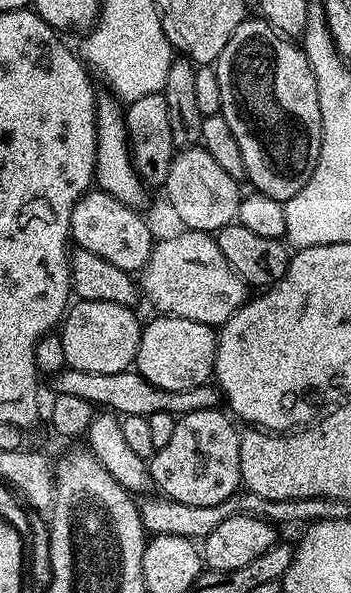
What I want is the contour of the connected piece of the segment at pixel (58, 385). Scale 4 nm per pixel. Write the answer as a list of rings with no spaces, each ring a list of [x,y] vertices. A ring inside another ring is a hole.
[[[65,367],[64,370],[52,375],[49,382],[51,382],[50,391],[53,394],[78,396],[79,399],[85,399],[94,406],[109,409],[112,413],[121,416],[143,415],[149,417],[155,412],[167,412],[174,416],[180,416],[192,411],[216,409],[221,400],[220,391],[214,385],[205,383],[185,390],[159,389],[132,369],[119,373],[87,373]]]

